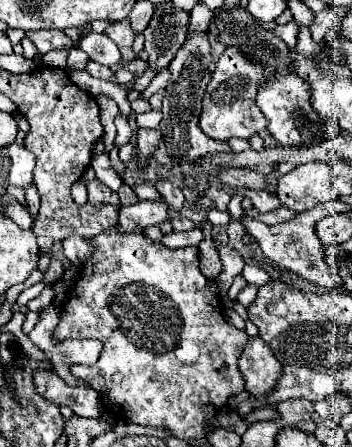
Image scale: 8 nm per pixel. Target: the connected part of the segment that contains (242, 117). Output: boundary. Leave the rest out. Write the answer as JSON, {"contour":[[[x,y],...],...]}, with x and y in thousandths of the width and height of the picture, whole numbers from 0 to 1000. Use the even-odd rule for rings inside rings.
{"contour":[[[645,107],[628,130],[616,134],[599,188],[588,192],[582,219],[577,219],[577,260],[571,260],[571,286],[588,304],[611,313],[651,313],[651,309],[713,309],[719,300],[736,300],[759,286],[759,264],[724,233],[730,201],[753,188],[759,157],[730,134],[702,130],[673,107]]]}

